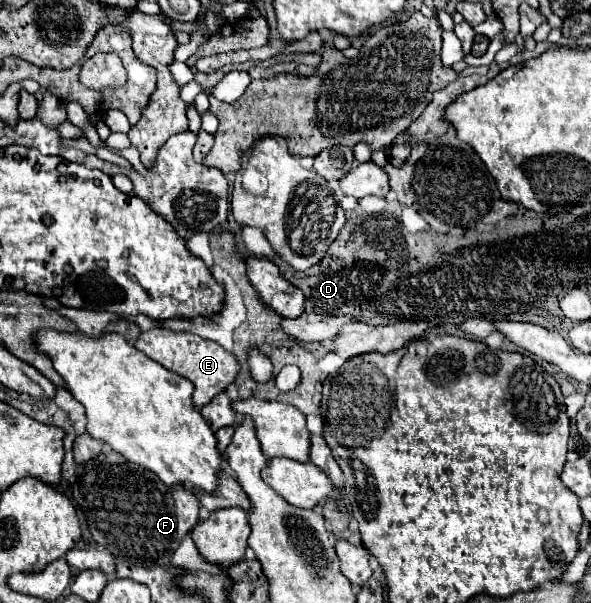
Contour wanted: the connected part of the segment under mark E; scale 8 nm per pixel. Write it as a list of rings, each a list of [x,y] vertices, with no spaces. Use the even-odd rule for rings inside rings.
[[[154,327],[150,331],[140,333],[140,337],[136,341],[136,349],[146,353],[150,359],[158,361],[166,369],[190,379],[196,387],[192,403],[198,409],[204,407],[206,403],[210,403],[214,395],[224,391],[234,381],[234,377],[238,373],[238,361],[232,353],[228,353],[222,345],[218,345],[210,339],[202,339],[202,337],[198,337],[194,333],[186,333],[186,331],[172,331],[166,327]]]

